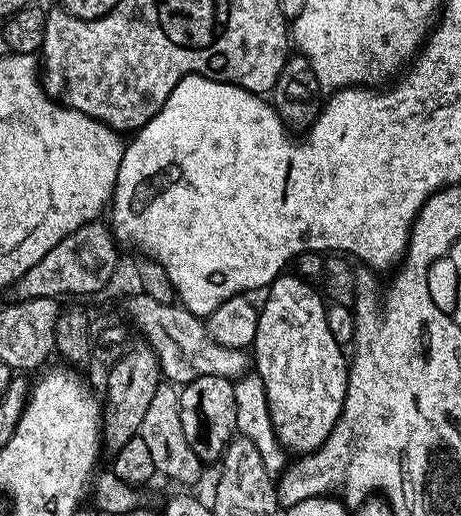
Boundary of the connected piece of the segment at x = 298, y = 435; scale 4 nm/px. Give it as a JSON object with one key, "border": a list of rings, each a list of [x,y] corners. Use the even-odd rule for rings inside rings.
{"border":[[[296,273],[279,275],[265,292],[266,300],[260,303],[256,337],[252,344],[252,363],[253,366],[255,363],[256,372],[263,381],[275,436],[283,448],[297,453],[309,453],[324,445],[336,421],[342,416],[346,386],[350,380],[348,359],[342,356],[343,344],[338,343],[328,330],[327,304],[314,287],[317,286],[313,282],[302,279]]]}

